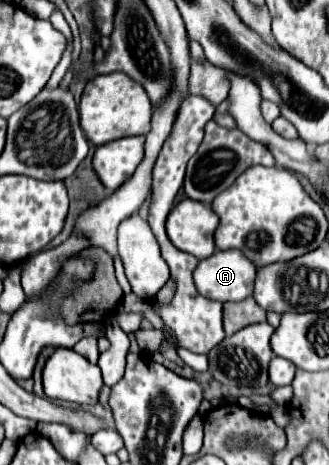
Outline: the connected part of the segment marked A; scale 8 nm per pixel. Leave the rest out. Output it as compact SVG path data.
M236 249L214 251L214 255L202 259L194 269L198 293L220 303L250 297L254 277L256 267Z

